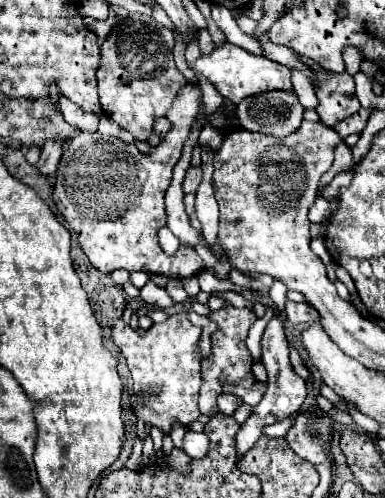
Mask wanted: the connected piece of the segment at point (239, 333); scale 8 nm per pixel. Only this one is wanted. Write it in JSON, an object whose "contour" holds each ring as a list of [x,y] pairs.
{"contour":[[[225,305],[219,311],[211,311],[207,315],[213,323],[217,323],[217,331],[211,335],[211,343],[213,343],[213,353],[201,361],[201,373],[203,373],[203,385],[201,385],[199,395],[199,410],[201,414],[209,415],[209,417],[219,412],[217,406],[217,395],[221,393],[221,381],[229,381],[233,385],[241,385],[241,387],[251,387],[255,383],[255,377],[251,373],[251,365],[253,365],[253,357],[245,345],[247,339],[247,331],[249,327],[255,323],[255,313],[251,309],[237,309],[233,305]]]}

